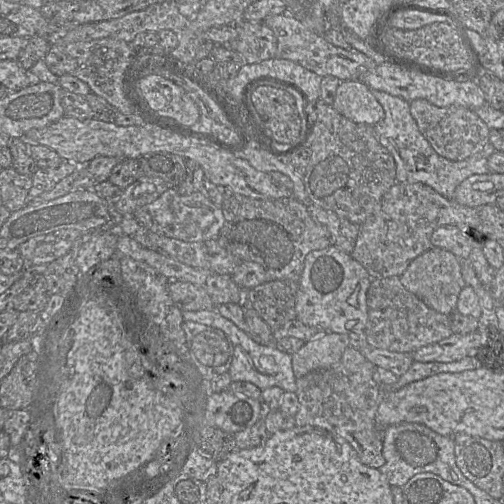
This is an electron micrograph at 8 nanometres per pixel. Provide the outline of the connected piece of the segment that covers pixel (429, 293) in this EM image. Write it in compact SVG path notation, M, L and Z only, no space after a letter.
M432 247L416 257L399 277L402 285L433 310L451 315L456 312L458 296L466 286L461 273L461 260L451 252Z

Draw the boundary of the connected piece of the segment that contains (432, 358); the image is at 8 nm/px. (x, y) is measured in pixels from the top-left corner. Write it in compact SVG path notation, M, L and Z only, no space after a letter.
M487 331L469 334L452 334L436 343L421 347L412 353L416 362L454 362L467 356L476 359L488 354L489 336Z

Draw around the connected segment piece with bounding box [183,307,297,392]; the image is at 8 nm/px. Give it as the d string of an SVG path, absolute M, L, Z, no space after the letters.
M217 307L210 310L184 311L183 319L184 321L193 321L217 328L229 338L233 345L233 360L228 373L233 382L251 382L261 390L277 386L287 392L296 392L297 379L292 368L292 355L280 351L274 346L264 346L256 343L248 333L221 316Z

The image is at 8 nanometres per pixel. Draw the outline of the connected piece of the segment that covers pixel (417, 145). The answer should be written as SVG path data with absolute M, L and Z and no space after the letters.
M371 90L384 110L384 118L374 125L379 143L392 155L396 165L397 183L422 183L445 198L453 199L456 188L472 175L488 174L488 158L496 151L488 142L482 150L462 161L451 161L438 155L421 134L410 113L409 102L386 92Z

